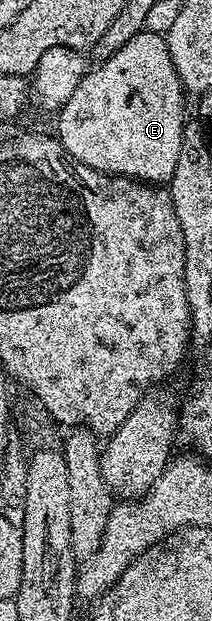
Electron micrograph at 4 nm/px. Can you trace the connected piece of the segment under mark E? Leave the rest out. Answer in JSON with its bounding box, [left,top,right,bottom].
[56,30,187,182]

